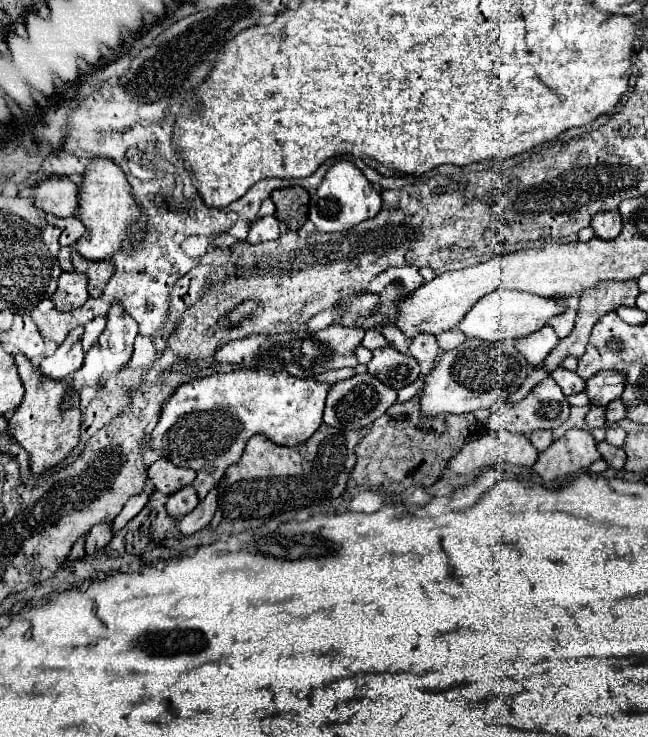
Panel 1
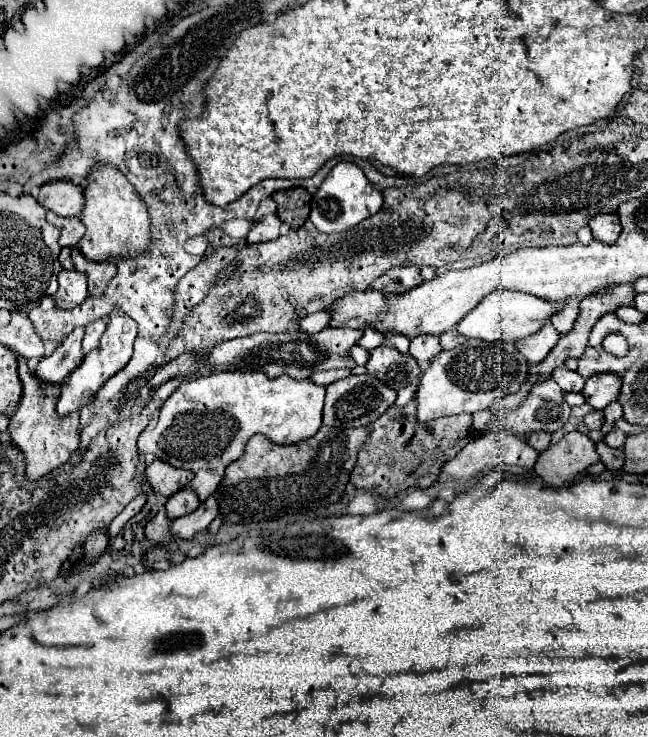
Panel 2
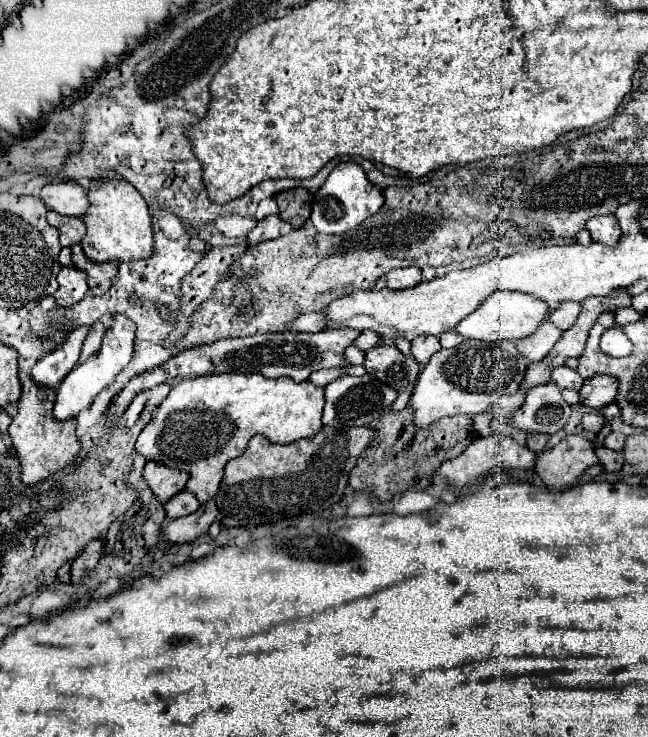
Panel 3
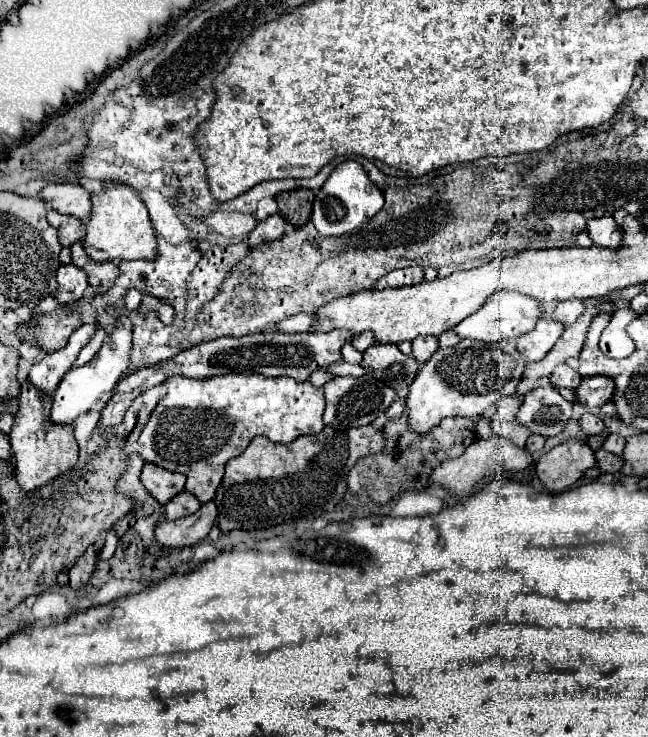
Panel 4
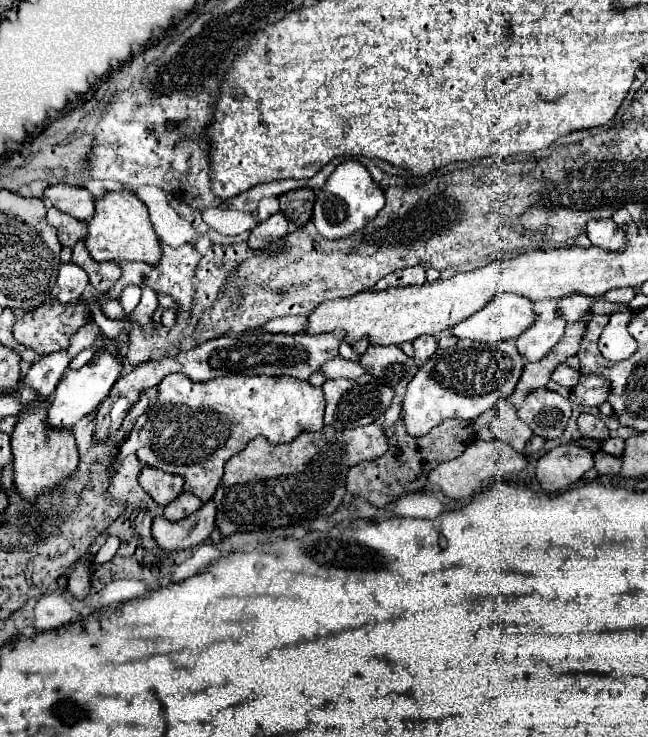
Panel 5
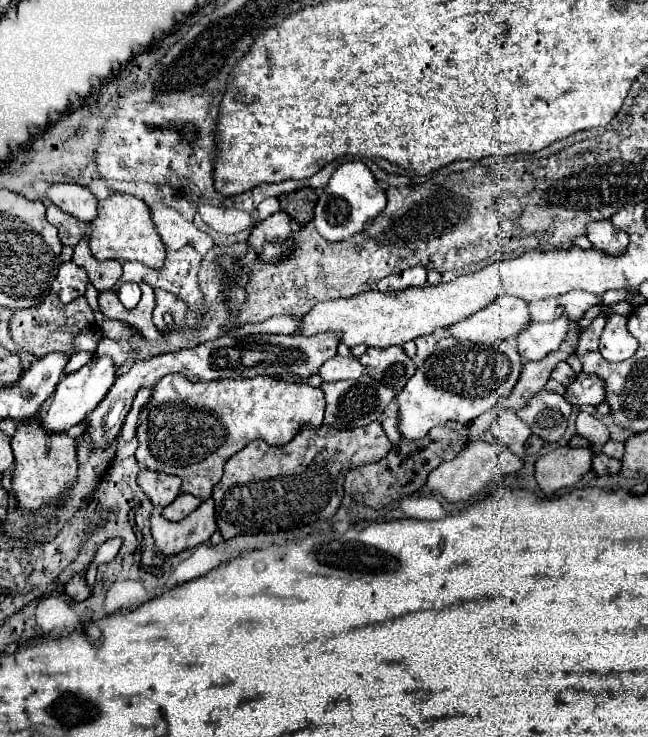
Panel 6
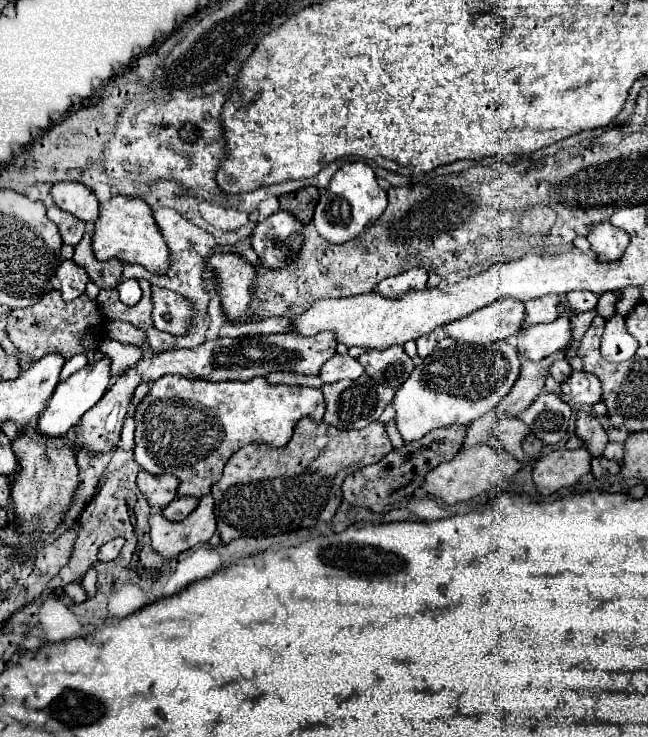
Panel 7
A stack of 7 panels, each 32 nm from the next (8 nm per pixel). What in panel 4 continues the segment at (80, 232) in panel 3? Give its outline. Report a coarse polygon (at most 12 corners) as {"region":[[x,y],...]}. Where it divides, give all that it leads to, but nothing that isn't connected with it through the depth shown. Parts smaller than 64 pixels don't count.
{"region":[[48,210],[62,246],[86,236],[86,224],[74,216]]}

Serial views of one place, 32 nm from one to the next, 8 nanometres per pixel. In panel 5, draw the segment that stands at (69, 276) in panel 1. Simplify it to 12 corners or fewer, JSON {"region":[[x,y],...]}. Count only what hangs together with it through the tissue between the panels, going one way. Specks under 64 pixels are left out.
{"region":[[72,262],[58,270],[58,300],[74,302],[88,286],[88,274]]}

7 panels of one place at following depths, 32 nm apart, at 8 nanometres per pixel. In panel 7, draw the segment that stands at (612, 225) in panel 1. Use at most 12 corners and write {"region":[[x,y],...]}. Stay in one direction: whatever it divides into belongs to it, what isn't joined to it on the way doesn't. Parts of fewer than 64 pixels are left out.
{"region":[[600,222],[590,228],[588,242],[596,260],[622,258],[628,234]]}

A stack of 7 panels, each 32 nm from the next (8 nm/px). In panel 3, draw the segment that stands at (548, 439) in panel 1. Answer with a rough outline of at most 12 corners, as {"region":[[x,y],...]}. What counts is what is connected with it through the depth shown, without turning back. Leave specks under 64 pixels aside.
{"region":[[528,434],[526,446],[532,452],[544,450],[548,436]]}

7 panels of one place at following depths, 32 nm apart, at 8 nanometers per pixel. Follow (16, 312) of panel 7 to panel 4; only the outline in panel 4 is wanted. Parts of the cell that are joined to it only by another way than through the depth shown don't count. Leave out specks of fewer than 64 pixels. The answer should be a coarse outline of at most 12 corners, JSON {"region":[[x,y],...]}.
{"region":[[72,306],[20,324],[16,334],[42,352],[56,352],[82,326]]}

